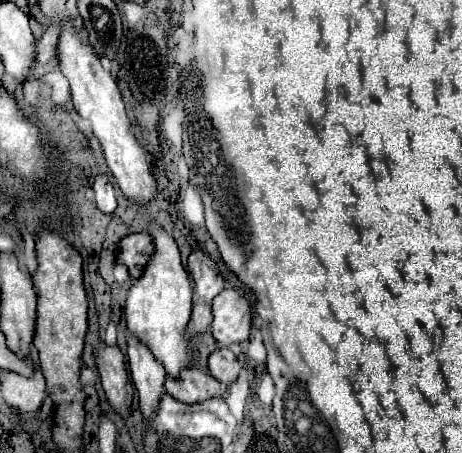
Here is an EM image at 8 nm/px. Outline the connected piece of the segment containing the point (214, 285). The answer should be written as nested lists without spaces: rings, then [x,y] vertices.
[[[203,250],[191,252],[187,266],[189,266],[191,284],[193,284],[193,312],[191,312],[187,336],[193,338],[197,334],[203,334],[211,324],[213,320],[211,302],[225,288],[225,278],[217,262]]]

